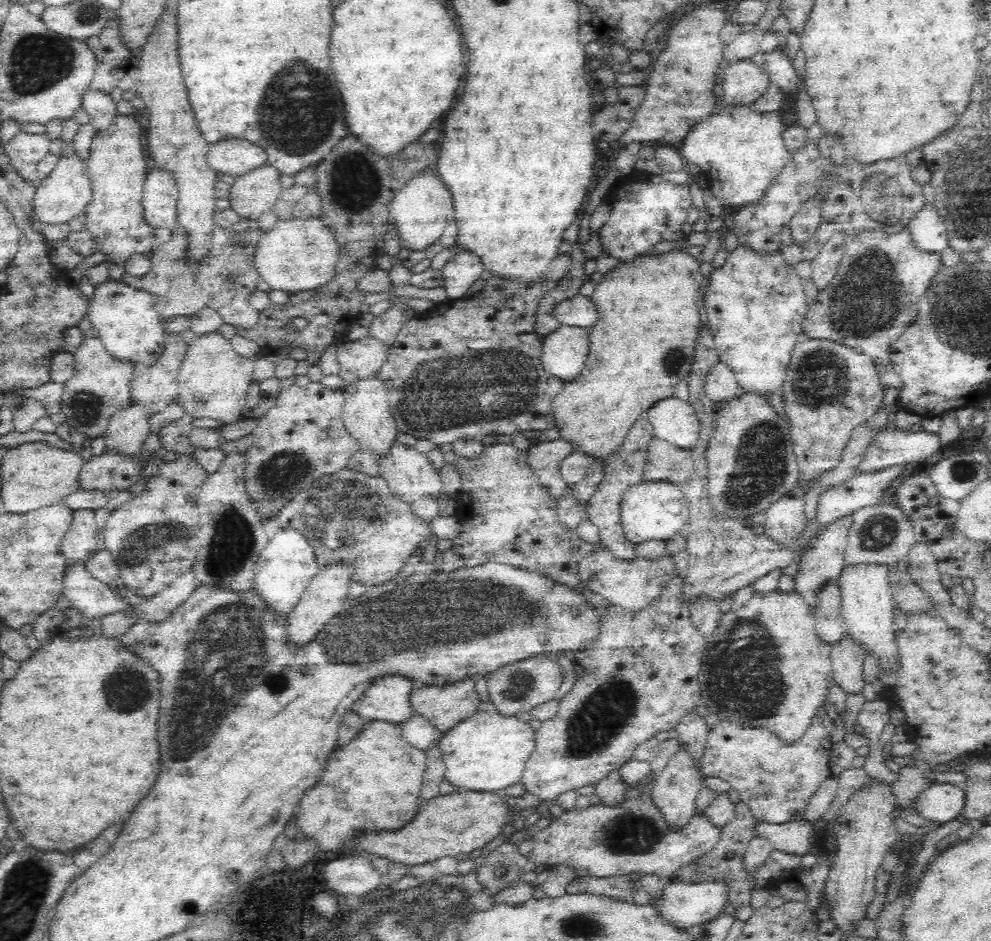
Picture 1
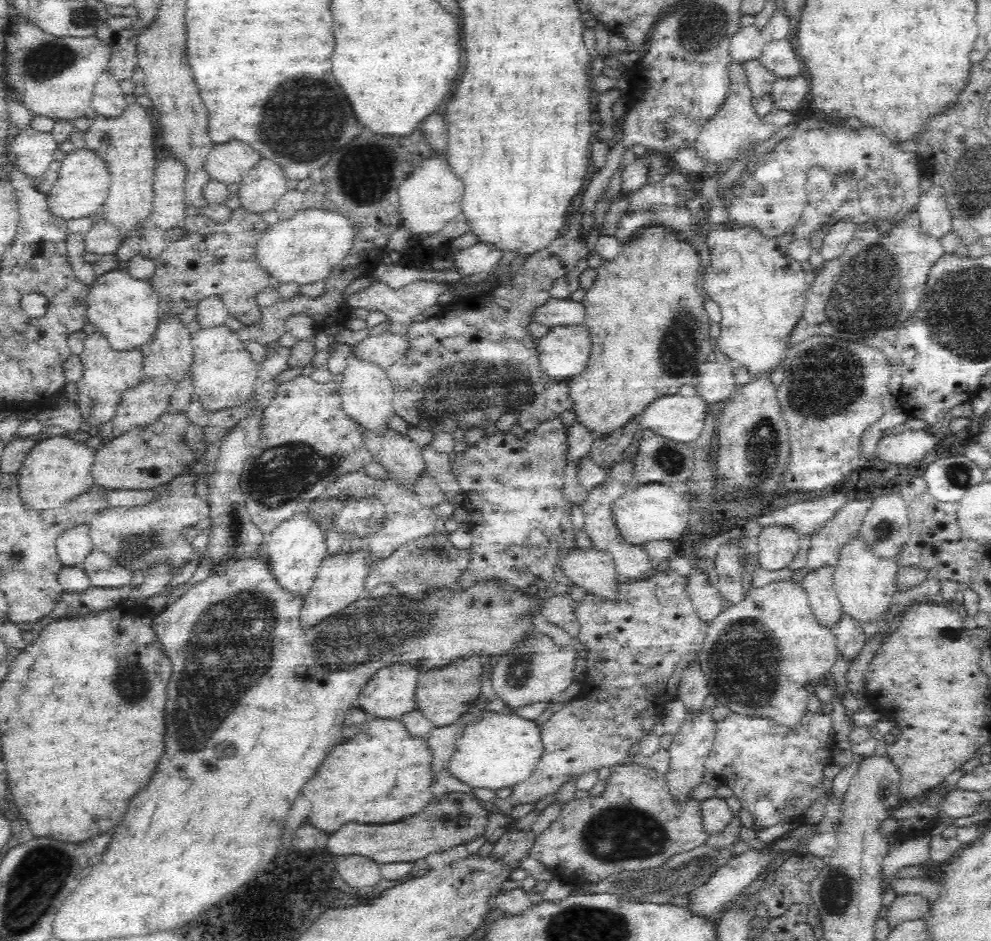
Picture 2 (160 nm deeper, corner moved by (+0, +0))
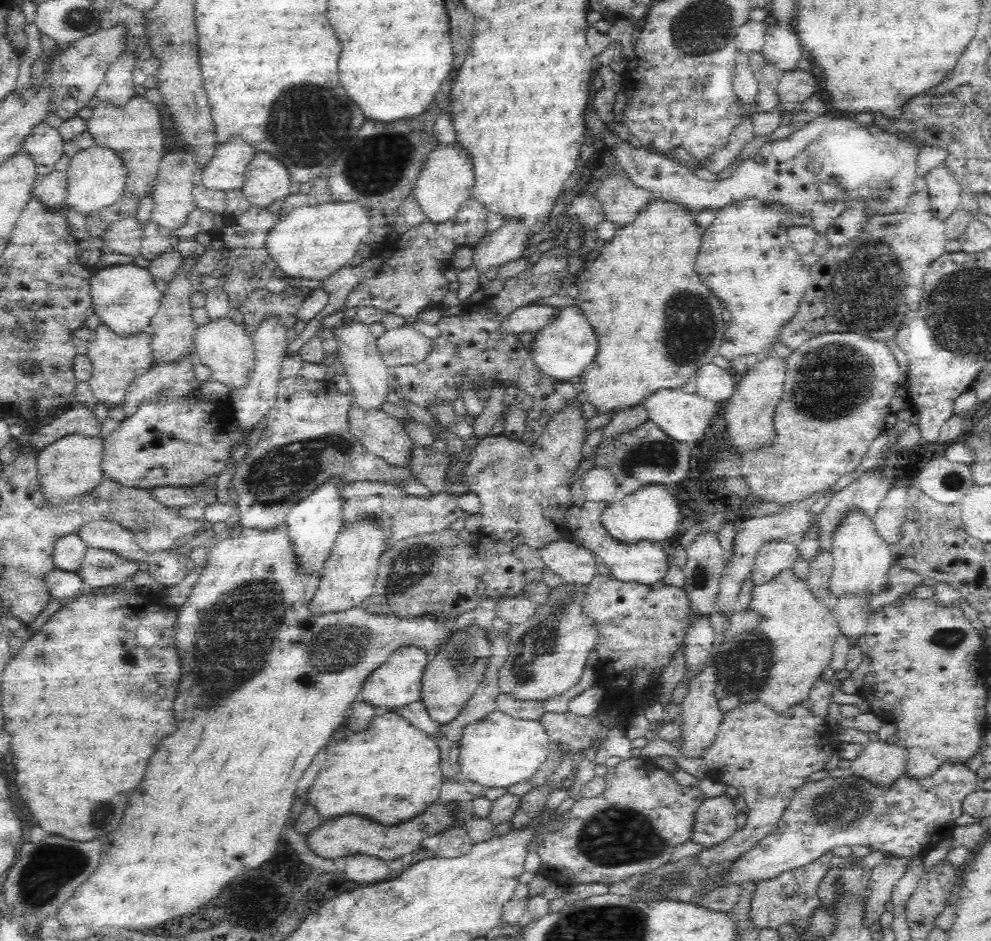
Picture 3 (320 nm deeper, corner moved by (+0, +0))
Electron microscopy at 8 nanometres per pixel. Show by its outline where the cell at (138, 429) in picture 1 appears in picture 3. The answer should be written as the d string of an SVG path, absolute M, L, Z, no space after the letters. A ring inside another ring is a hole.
M190 354L186 358L189 361L153 365L146 374L135 378L124 395L124 418L130 418L152 394L173 392L187 395L194 392L202 380L193 377L193 363L190 360L195 357Z

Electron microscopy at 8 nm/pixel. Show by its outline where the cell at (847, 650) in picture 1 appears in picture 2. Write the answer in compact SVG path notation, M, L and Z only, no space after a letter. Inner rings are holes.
M842 614L836 626L831 630L835 634L835 645L840 658L846 662L852 662L856 658L867 638L861 626L857 626L849 616Z

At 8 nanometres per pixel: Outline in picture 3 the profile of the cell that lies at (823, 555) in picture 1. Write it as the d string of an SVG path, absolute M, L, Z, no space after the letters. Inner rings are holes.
M870 470L836 492L818 518L818 542L820 542L818 552L830 553L834 532L842 524L840 519L848 512L873 518L891 487L883 472Z

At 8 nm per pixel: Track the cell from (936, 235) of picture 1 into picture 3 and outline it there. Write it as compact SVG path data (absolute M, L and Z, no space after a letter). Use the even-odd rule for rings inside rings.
M943 165L937 166L924 177L931 211L940 222L945 222L960 206L961 188Z

